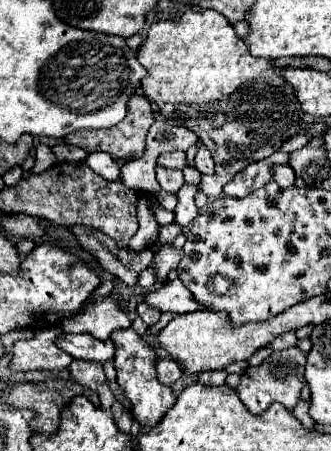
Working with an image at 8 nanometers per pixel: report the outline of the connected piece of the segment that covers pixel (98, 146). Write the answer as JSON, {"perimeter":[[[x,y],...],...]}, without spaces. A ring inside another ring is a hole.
{"perimeter":[[[132,92],[130,94],[130,102],[128,102],[128,112],[126,112],[126,118],[116,124],[114,128],[110,130],[78,130],[74,134],[68,134],[64,138],[66,144],[74,144],[86,152],[108,152],[116,162],[126,162],[126,160],[134,160],[134,158],[142,158],[144,154],[144,148],[146,148],[146,134],[148,134],[148,128],[152,126],[154,122],[154,112],[152,112],[152,106],[150,102],[142,96],[142,94],[136,94]]]}

